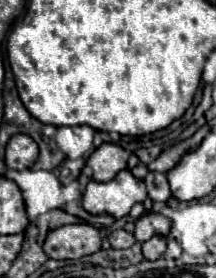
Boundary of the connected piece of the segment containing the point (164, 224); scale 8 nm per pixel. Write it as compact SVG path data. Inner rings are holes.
M144 213L138 221L136 221L136 231L134 237L138 243L148 241L154 235L168 235L170 233L170 225L172 221L164 215L158 213Z

